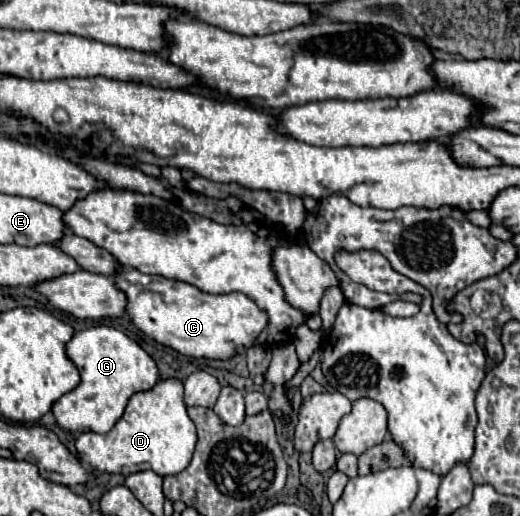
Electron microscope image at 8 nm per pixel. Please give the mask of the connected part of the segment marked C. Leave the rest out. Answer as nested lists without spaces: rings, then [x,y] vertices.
[[[118,268],[114,286],[126,294],[126,316],[140,332],[186,356],[232,358],[238,346],[254,346],[256,336],[268,324],[268,316],[240,292],[206,294],[186,282],[142,274],[134,268]]]

